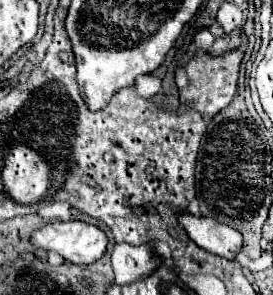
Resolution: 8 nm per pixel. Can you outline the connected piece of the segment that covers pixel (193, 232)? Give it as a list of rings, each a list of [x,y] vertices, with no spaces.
[[[182,212],[178,216],[178,224],[186,230],[190,240],[194,240],[200,248],[216,256],[234,260],[242,248],[242,234],[226,224],[214,222],[214,218],[192,216],[188,212]]]

